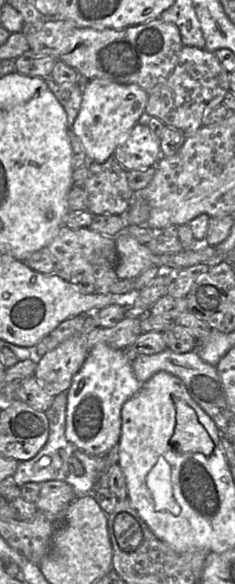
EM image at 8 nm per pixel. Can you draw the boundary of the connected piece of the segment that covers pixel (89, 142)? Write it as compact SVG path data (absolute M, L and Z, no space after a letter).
M92 79L83 88L82 103L72 132L79 138L89 163L103 163L129 135L145 112L148 93L135 84Z

